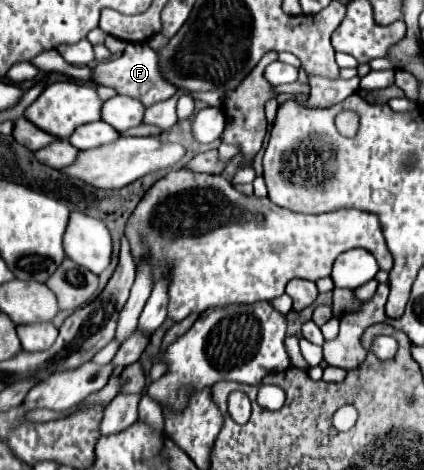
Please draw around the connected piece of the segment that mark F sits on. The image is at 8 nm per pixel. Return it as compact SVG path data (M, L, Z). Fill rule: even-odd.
M146 42L128 44L120 58L96 64L96 66L92 66L92 70L94 70L94 78L92 78L94 84L112 86L114 90L118 90L118 94L126 94L126 96L138 98L144 106L150 106L150 104L160 102L160 100L168 100L178 90L176 86L172 86L160 74L160 58L156 58L156 52Z

